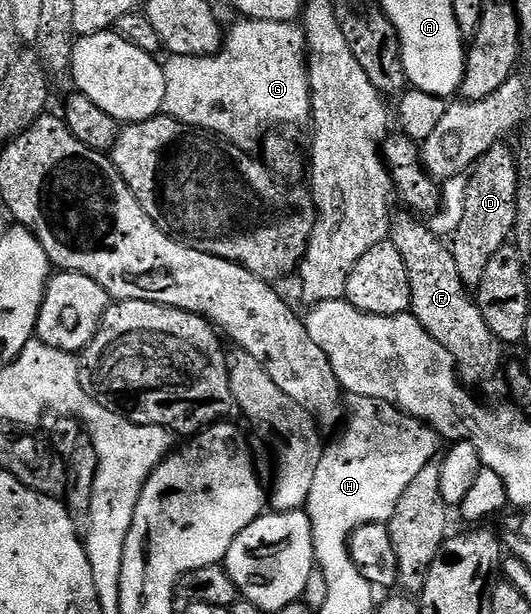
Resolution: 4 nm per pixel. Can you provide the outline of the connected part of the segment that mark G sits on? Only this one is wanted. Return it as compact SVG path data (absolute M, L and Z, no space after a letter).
M243 18L242 23L238 23L234 28L229 28L222 44L222 50L217 55L170 55L164 63L164 101L162 111L170 115L173 119L180 120L190 127L197 127L203 133L213 133L231 143L241 147L242 150L253 152L254 146L258 143L258 134L265 129L269 123L287 123L290 127L307 126L311 118L310 113L310 72L306 70L306 34L302 32L301 26L297 22L277 23L276 21L256 21L255 19Z

